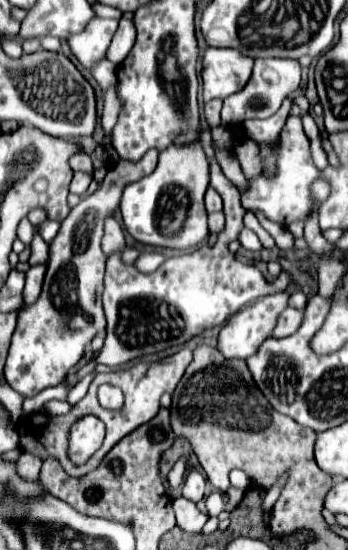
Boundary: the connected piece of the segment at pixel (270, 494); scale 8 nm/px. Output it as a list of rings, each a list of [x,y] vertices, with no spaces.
[[[282,478],[272,490],[268,490],[266,492],[266,496],[264,496],[264,502],[262,502],[262,516],[266,518],[266,514],[270,512],[270,508],[272,508],[272,504],[278,500],[278,496],[280,496],[280,490],[282,490],[282,486],[284,486],[284,482],[286,482],[286,478]]]

